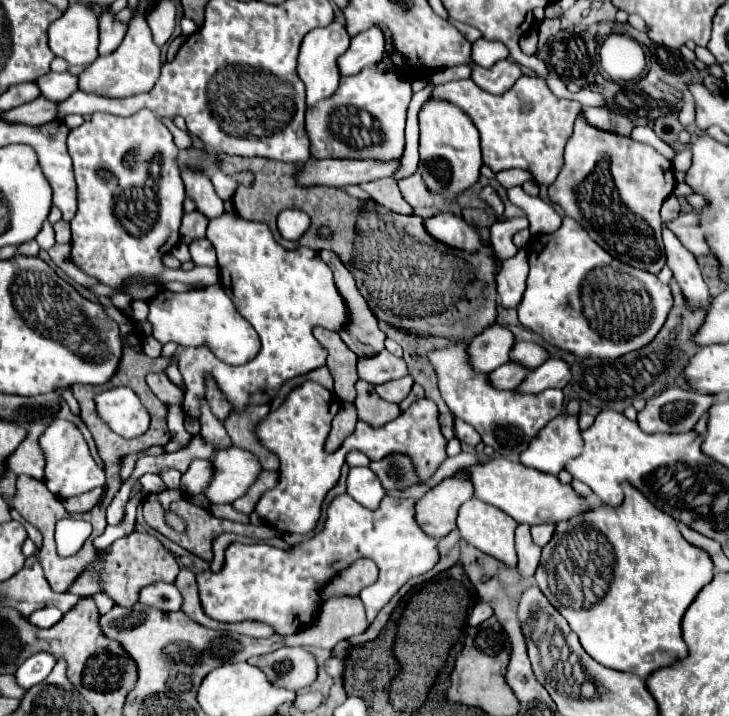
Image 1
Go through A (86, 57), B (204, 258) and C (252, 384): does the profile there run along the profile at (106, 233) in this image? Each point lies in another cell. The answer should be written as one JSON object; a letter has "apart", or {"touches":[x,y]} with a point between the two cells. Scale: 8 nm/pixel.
{"A":"apart","B":{"touches":[206,266]},"C":{"touches":[219,274]}}

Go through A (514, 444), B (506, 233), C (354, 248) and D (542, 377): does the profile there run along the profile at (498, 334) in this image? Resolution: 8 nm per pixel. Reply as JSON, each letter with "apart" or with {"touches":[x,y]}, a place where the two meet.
{"A":{"touches":[471,364]},"B":"apart","C":{"touches":[483,330]},"D":"apart"}

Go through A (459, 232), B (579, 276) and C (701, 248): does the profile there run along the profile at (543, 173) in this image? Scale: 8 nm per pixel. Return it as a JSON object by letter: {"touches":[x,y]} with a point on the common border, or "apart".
{"A":"apart","B":"apart","C":"apart"}

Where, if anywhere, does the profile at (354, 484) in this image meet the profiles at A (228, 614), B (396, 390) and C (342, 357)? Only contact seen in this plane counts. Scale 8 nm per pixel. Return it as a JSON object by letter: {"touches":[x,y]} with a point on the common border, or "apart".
{"A":{"touches":[365,506]},"B":"apart","C":"apart"}

